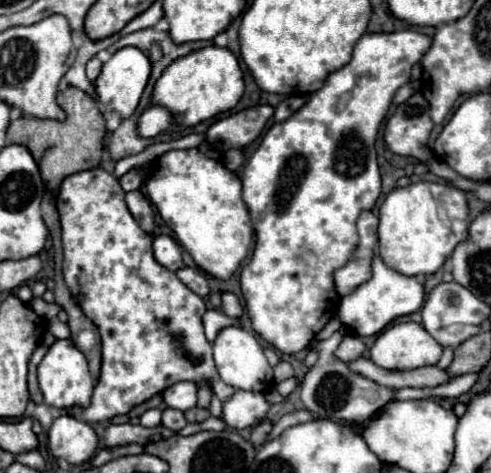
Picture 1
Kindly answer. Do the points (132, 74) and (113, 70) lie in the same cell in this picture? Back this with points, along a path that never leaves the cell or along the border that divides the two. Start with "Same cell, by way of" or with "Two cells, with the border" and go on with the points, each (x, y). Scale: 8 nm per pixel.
Same cell, by way of (123, 75)

